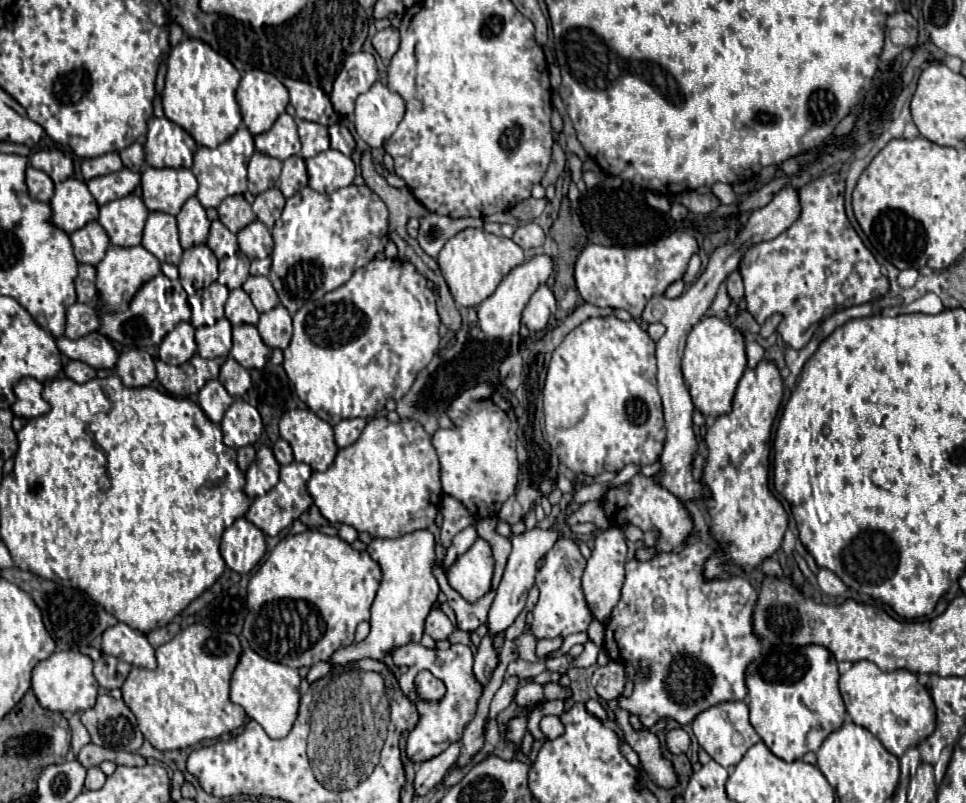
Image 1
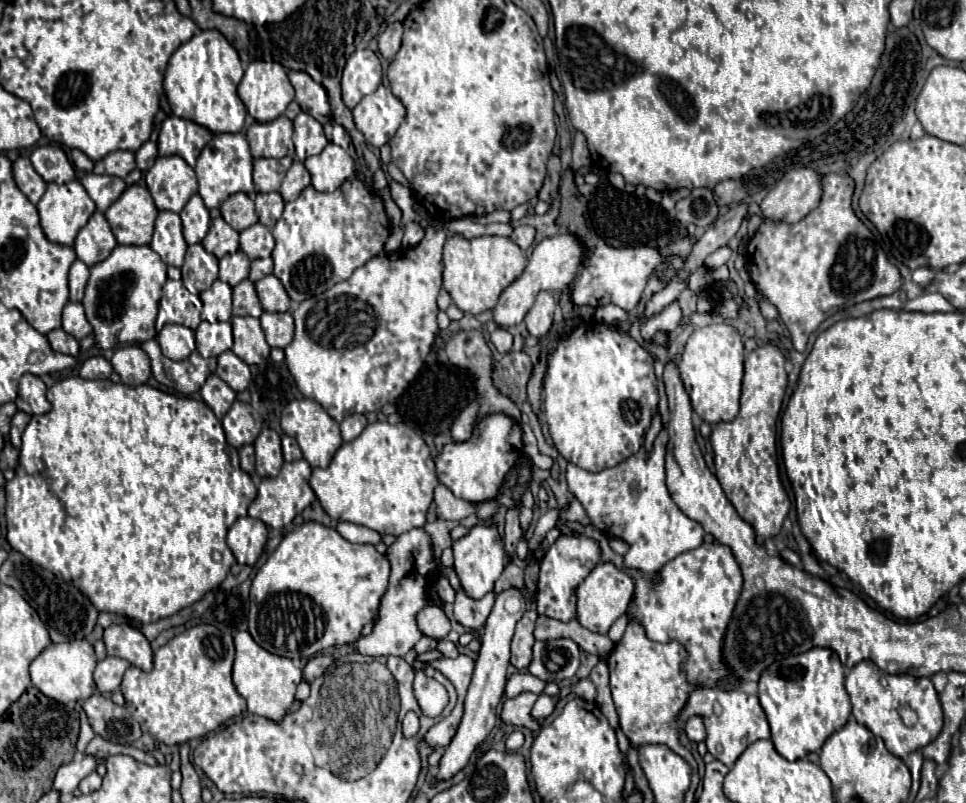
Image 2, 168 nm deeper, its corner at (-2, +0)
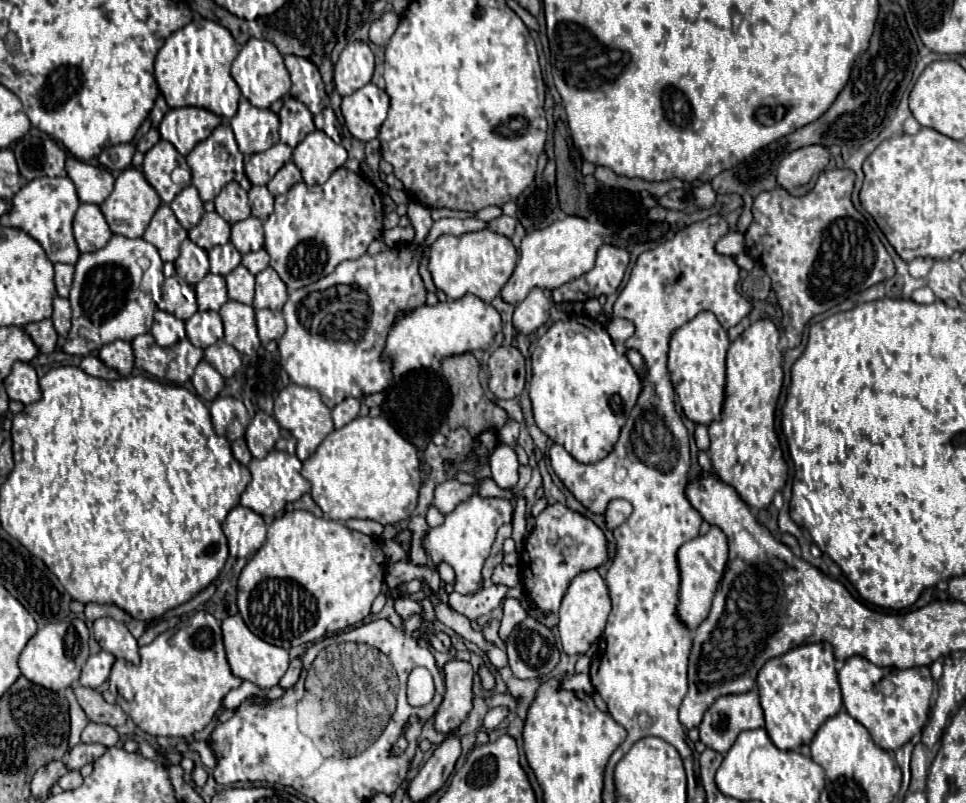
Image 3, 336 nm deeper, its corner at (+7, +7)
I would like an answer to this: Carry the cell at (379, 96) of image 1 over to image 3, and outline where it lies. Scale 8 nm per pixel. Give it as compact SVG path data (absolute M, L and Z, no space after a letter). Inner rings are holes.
M369 82L351 96L343 98L341 112L349 132L357 140L369 142L379 134L379 128L387 118L389 96L385 94L385 90Z

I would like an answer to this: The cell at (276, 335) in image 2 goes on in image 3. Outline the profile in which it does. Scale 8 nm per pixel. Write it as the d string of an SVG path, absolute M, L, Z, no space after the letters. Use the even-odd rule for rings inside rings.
M257 310L255 318L257 318L259 338L263 344L267 344L271 340L279 340L283 336L285 318L283 318L281 310Z

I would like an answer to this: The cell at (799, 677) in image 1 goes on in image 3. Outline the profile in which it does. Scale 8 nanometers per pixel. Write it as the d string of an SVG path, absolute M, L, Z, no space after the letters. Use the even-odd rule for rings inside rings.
M819 642L797 646L783 656L771 658L759 670L757 690L765 712L765 730L779 750L799 750L803 744L811 744L819 726L841 710L835 663L833 646Z

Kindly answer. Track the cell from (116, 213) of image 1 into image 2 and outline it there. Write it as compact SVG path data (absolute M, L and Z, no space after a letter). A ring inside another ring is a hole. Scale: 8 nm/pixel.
M130 185L104 213L114 237L122 245L148 245L154 233L158 209L150 191L142 185Z

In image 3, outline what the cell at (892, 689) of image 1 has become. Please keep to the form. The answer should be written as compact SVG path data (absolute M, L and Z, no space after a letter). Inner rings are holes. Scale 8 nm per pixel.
M851 656L845 660L843 668L837 672L843 706L847 712L861 722L877 746L895 752L907 744L915 734L919 734L929 718L933 680L927 666L921 668L879 668L861 656Z

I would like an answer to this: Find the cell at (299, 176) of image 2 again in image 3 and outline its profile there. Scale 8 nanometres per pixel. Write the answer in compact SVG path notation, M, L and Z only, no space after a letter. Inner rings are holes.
M287 162L267 184L269 192L273 196L279 196L279 194L285 194L293 184L301 182L301 170L293 164L293 162Z

